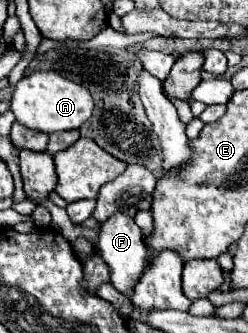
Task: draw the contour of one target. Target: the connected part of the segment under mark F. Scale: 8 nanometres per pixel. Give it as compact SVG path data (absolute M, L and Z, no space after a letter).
M123 212L113 214L107 222L101 224L101 232L99 232L99 240L95 244L101 254L103 260L107 262L109 270L111 270L111 284L119 290L119 292L129 292L141 278L141 270L145 268L145 256L147 256L147 248L143 244L143 232L141 228L135 224L135 220Z

